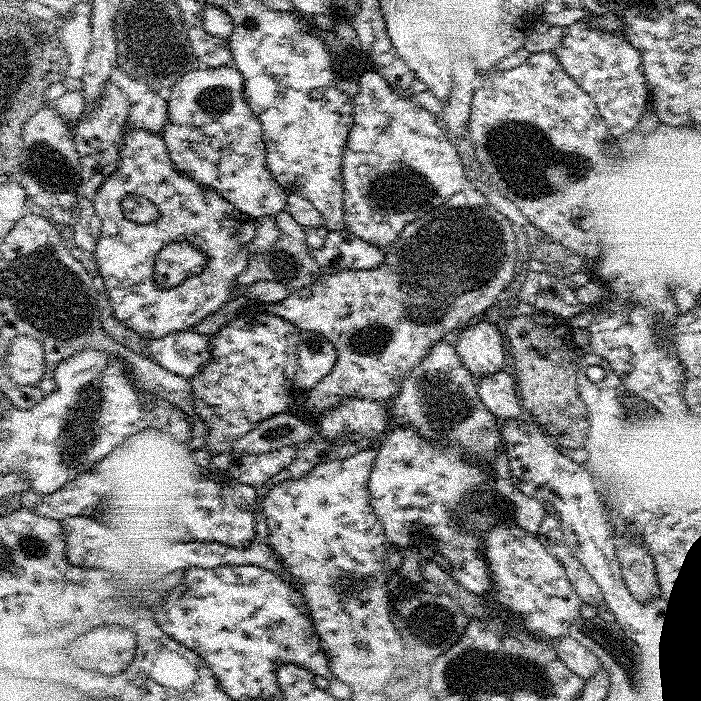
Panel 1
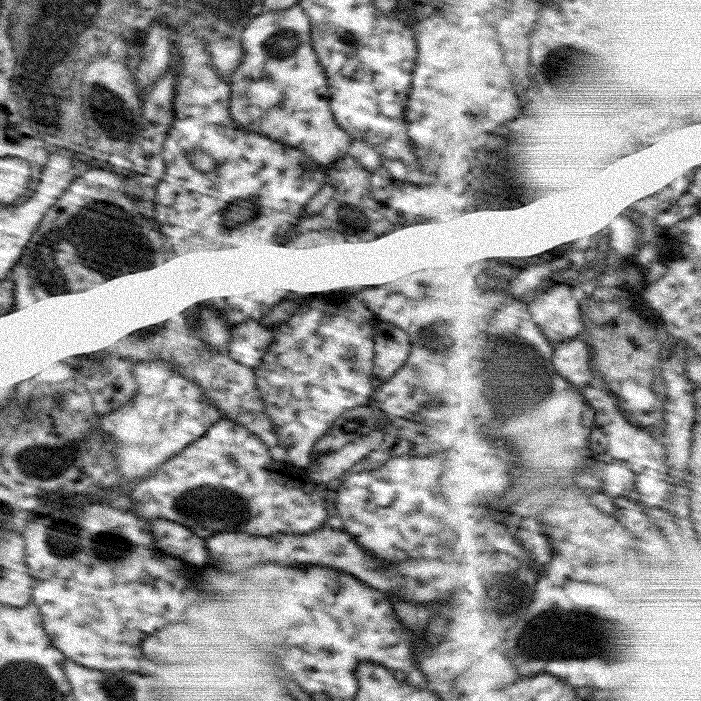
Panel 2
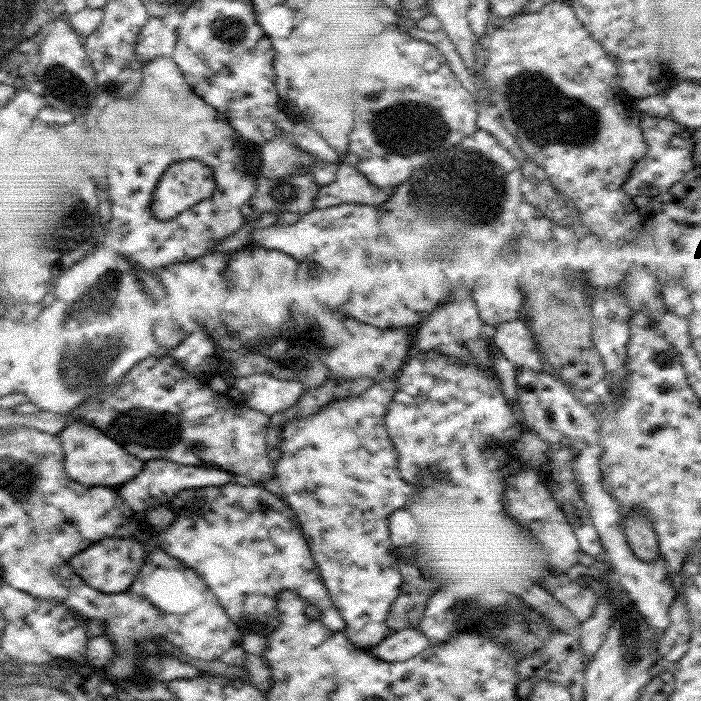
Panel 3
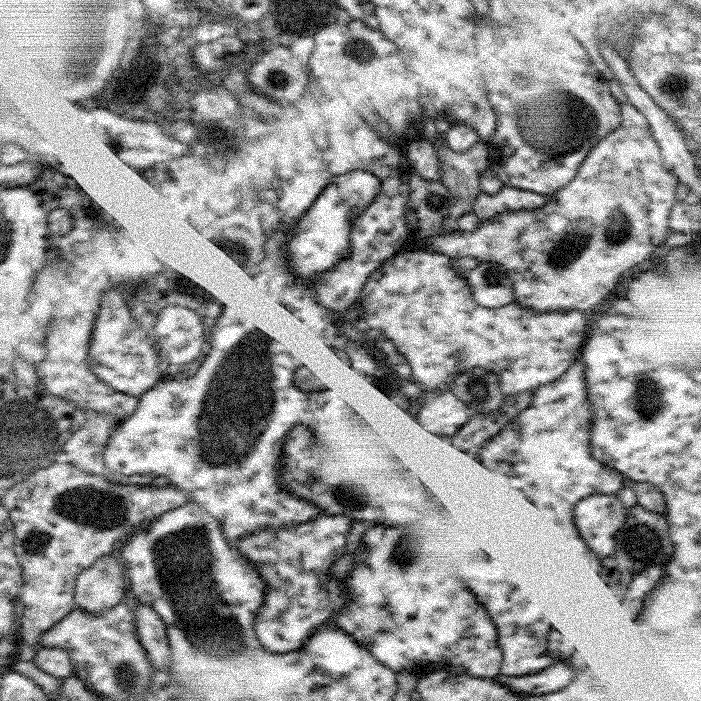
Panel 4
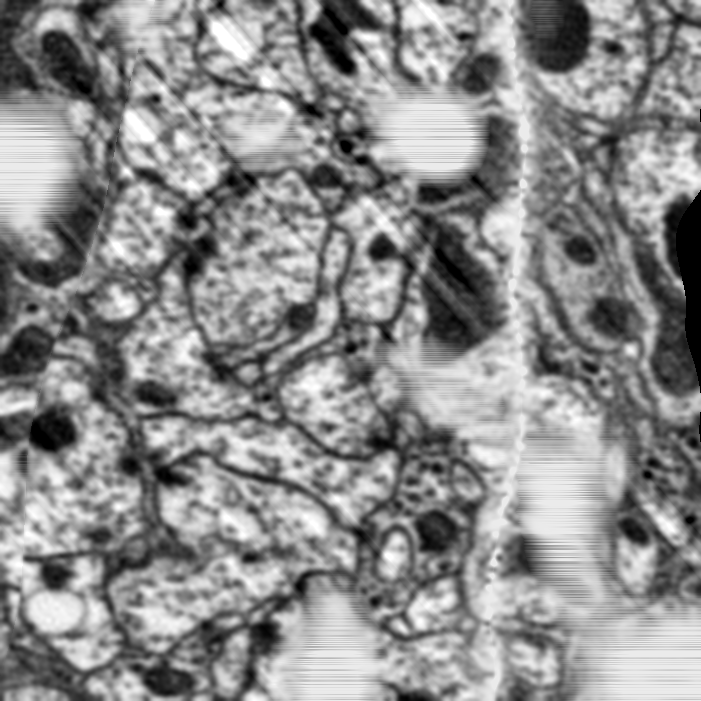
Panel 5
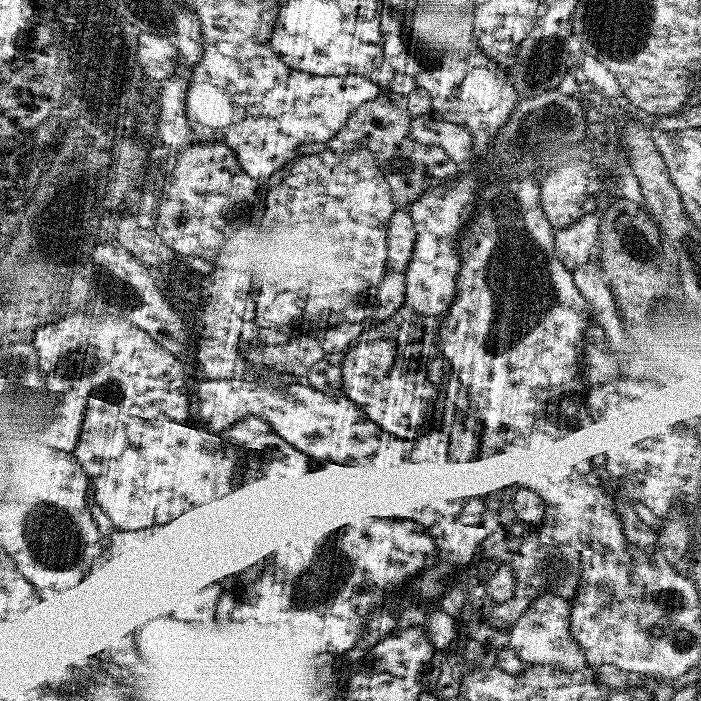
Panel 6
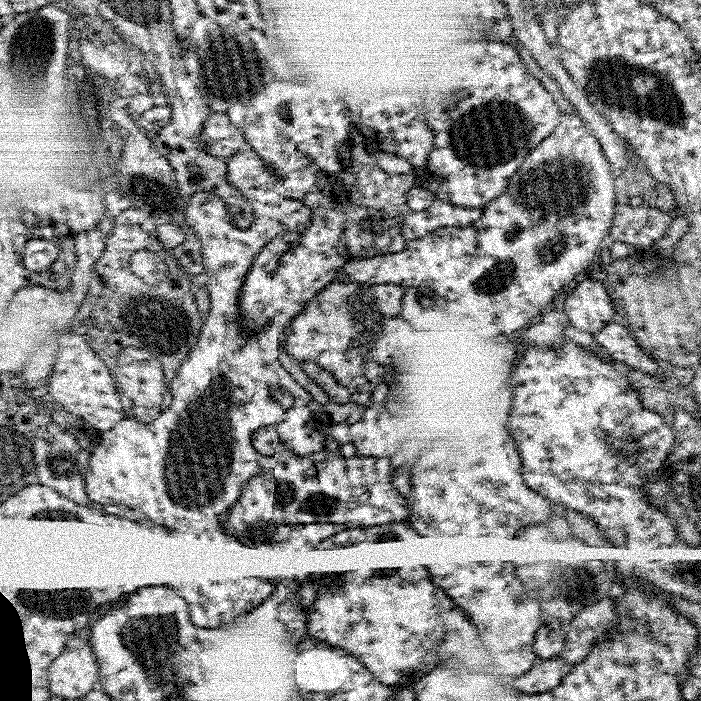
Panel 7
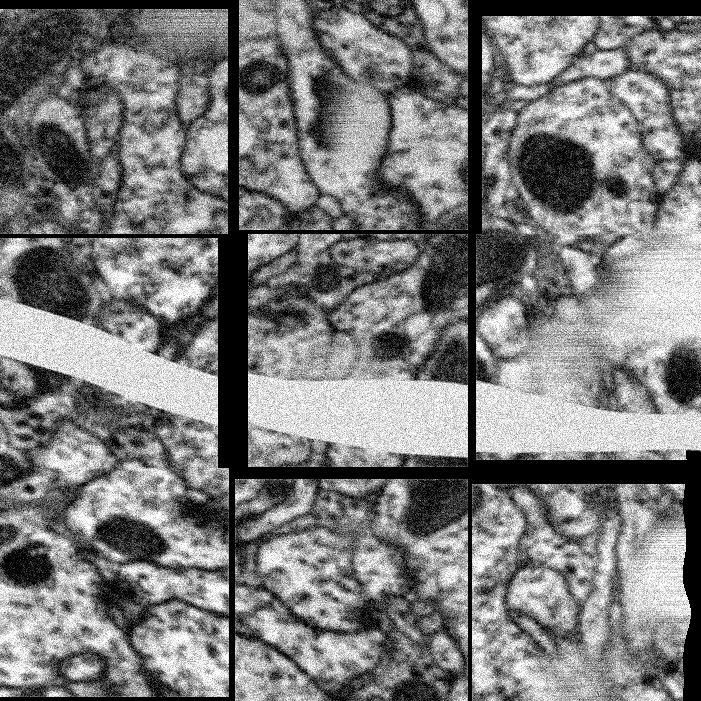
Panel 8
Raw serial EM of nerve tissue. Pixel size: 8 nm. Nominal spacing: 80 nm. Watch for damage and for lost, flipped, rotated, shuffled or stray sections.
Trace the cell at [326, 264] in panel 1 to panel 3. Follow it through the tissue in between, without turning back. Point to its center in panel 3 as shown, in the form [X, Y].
[351, 186]

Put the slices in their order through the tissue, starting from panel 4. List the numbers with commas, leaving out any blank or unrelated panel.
4, 7, 3, 1, 2, 8, 5, 6

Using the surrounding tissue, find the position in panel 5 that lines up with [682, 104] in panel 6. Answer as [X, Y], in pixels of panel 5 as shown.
[621, 108]

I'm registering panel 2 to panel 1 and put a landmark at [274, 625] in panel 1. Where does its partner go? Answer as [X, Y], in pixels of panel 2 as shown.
[347, 618]

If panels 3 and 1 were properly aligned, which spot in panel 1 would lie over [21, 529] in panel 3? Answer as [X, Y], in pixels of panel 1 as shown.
[18, 618]

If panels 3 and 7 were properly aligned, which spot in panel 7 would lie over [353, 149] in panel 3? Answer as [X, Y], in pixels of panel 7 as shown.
[440, 167]

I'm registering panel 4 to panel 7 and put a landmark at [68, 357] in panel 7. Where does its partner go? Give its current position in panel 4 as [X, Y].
[102, 324]

